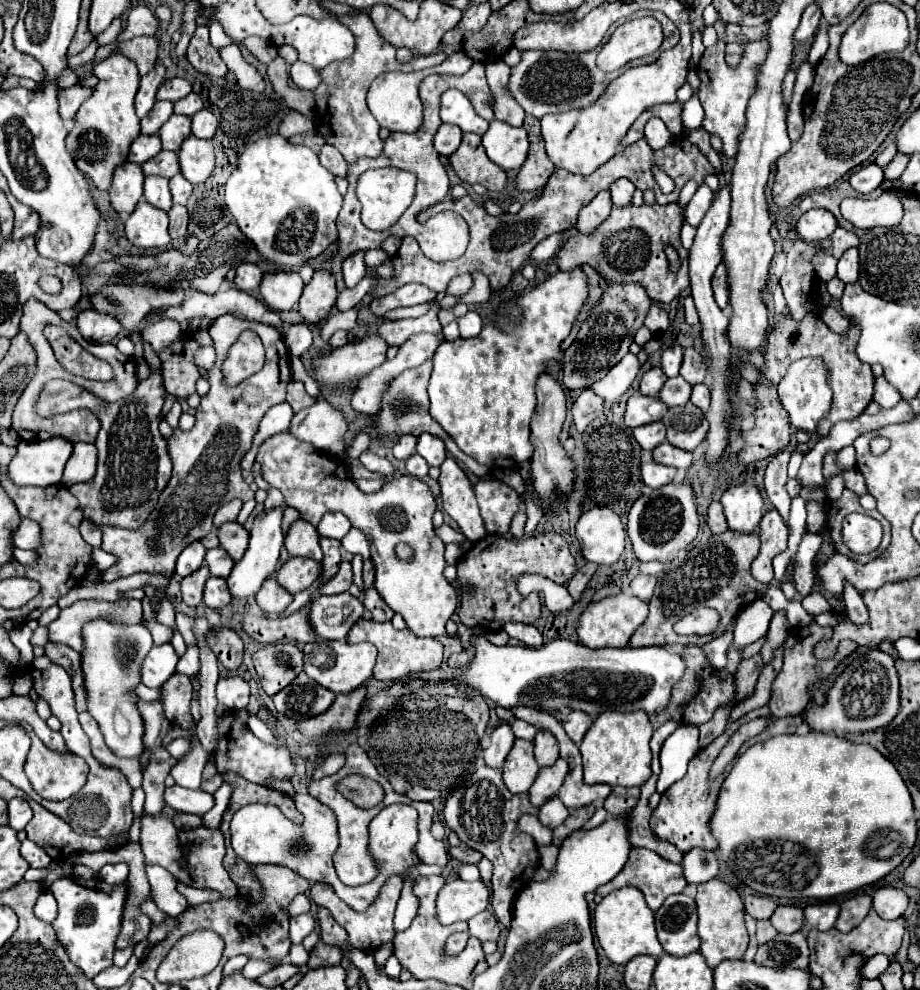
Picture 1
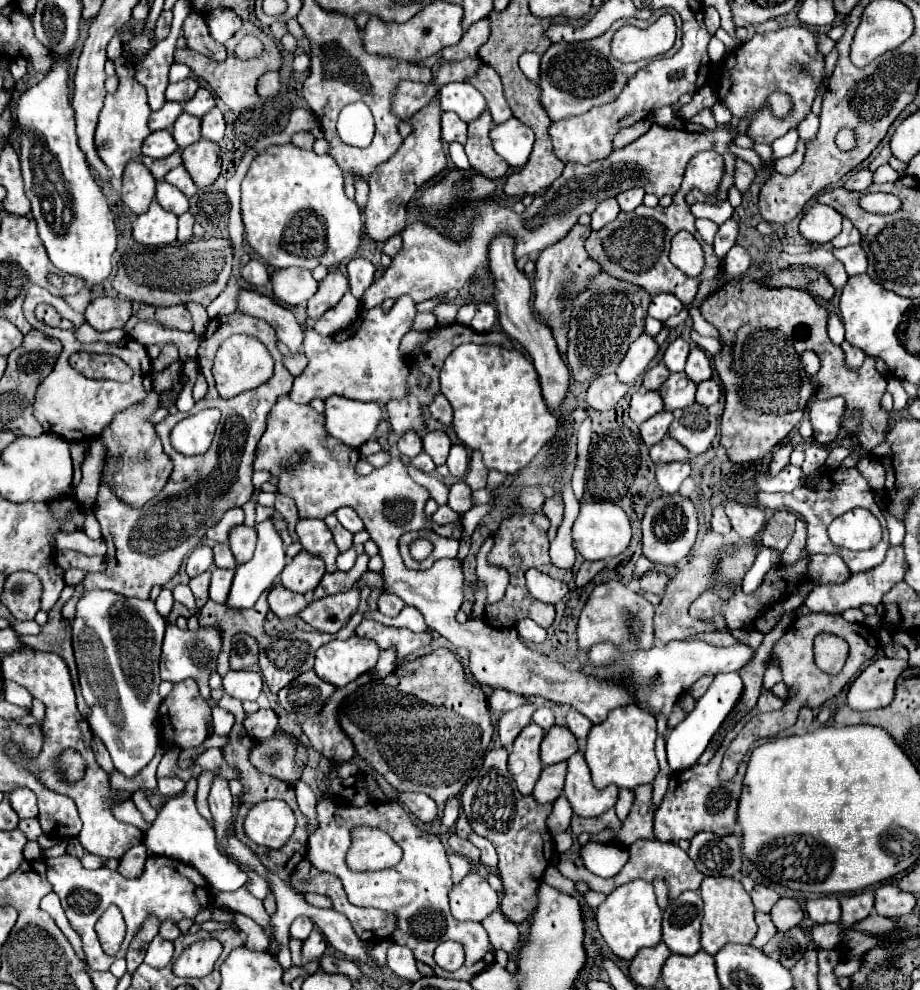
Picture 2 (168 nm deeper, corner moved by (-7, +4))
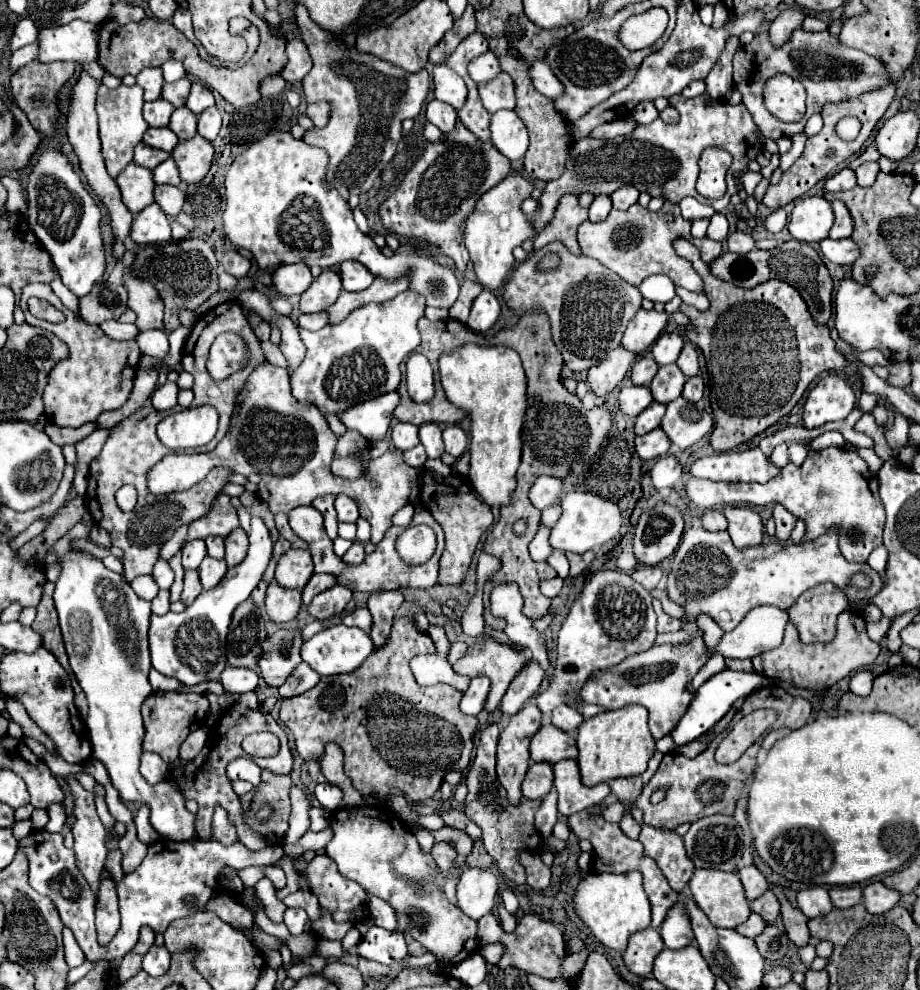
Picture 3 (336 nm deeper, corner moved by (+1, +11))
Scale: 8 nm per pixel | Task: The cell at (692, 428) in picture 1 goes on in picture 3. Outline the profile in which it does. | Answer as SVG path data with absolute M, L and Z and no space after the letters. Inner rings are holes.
M680 397L668 403L662 419L662 429L668 439L680 449L688 449L698 443L712 429L712 417L706 411L698 411L696 403Z

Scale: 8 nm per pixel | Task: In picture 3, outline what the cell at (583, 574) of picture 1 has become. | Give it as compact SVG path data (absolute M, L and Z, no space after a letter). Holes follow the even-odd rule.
M588 551L584 555L576 555L576 553L566 553L568 561L570 561L570 577L576 577L580 575L582 571L588 569L588 565L592 563L594 559L594 551Z

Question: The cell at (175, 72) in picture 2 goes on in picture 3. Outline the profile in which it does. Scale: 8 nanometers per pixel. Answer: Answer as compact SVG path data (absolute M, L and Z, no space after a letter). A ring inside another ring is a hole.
M169 60L162 65L163 77L166 83L172 83L172 81L178 81L180 77L184 77L186 72L182 63L178 60Z

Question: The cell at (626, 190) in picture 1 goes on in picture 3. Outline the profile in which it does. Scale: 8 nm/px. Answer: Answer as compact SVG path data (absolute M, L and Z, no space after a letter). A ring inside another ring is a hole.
M620 187L610 197L612 197L614 209L628 209L630 205L634 205L638 201L638 195L640 193L636 187Z

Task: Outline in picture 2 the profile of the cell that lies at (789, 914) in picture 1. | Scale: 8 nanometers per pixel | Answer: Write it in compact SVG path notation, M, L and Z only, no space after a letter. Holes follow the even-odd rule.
M780 898L770 910L770 918L778 930L788 930L800 924L800 920L804 918L804 912L796 900Z

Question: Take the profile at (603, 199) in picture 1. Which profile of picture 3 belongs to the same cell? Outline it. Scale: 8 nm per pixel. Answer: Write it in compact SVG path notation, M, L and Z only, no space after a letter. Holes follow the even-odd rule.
M598 195L598 197L594 197L594 201L592 201L592 205L590 205L590 221L604 221L606 217L608 217L608 213L610 213L610 209L612 209L612 203L610 203L610 197L608 195Z

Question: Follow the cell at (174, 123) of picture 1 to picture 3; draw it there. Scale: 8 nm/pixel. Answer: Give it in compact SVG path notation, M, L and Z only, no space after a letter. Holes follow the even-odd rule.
M178 107L174 109L168 127L176 133L176 137L182 139L190 139L196 135L196 115L192 111L188 111L186 107Z

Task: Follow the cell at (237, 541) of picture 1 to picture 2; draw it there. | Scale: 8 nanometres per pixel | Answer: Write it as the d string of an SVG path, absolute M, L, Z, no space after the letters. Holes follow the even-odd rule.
M236 526L230 532L230 550L238 564L244 564L252 558L256 546L256 530L248 526Z

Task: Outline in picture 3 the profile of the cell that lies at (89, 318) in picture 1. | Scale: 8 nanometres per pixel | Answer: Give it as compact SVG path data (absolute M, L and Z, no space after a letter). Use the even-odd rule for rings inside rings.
M96 283L94 289L80 299L80 315L86 323L100 325L108 319L118 319L128 303L128 293L124 285L114 285L114 289L108 283Z

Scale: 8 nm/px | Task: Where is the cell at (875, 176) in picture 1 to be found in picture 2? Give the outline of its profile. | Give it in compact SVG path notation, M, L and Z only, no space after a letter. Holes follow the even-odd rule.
M862 168L844 182L844 188L852 192L866 192L870 184L872 184L872 172L868 168Z

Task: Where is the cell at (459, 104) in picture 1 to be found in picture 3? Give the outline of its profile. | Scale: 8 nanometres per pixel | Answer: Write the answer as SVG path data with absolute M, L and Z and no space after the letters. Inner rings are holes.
M444 65L434 67L434 95L438 101L452 105L454 109L460 109L466 103L466 83L460 75L454 71L448 71Z

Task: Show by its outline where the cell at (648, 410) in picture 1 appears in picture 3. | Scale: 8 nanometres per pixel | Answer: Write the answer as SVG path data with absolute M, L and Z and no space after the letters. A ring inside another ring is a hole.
M624 385L620 395L618 395L618 401L620 401L620 411L628 417L636 417L640 415L654 399L650 395L650 389L648 387L638 387L638 385Z

